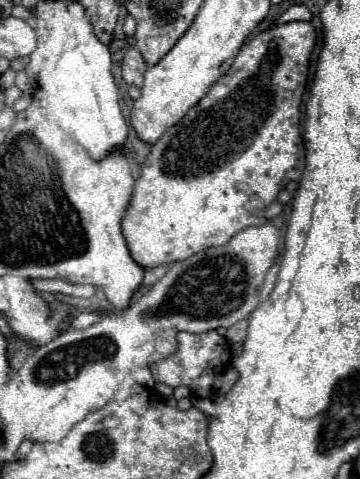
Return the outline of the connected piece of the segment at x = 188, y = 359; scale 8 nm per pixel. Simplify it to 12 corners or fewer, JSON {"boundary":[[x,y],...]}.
{"boundary":[[180,331],[178,351],[150,367],[198,399],[212,393],[230,343],[216,331]]}

